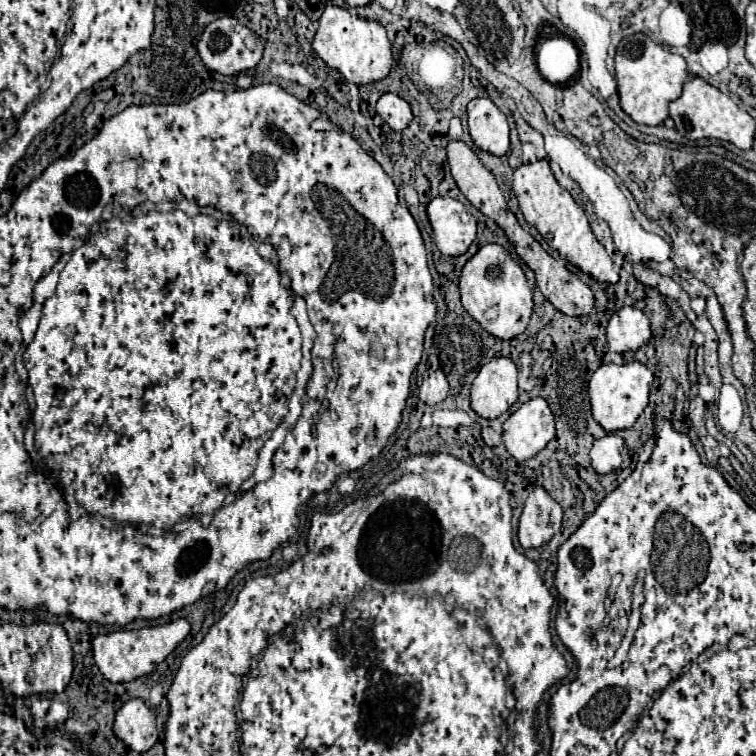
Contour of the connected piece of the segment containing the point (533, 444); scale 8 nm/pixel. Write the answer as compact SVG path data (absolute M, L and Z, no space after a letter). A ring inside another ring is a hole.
M530 398L504 422L504 444L516 460L536 456L554 438L554 414L544 398Z

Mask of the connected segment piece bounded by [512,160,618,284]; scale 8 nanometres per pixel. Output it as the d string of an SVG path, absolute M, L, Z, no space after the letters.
M538 160L534 164L522 164L514 172L512 190L520 202L520 212L526 222L532 224L550 244L550 248L558 250L570 264L580 268L584 274L590 274L598 282L614 284L618 282L618 272L614 268L612 258L606 248L596 240L584 210L572 200L572 196L556 182L548 160Z

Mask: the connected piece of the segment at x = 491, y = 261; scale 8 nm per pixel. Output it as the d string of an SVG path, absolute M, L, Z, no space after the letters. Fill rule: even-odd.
M500 244L482 246L464 264L458 288L464 310L492 336L502 340L512 340L526 330L532 314L532 288L524 276L524 270ZM488 310L494 310L494 316L488 314Z

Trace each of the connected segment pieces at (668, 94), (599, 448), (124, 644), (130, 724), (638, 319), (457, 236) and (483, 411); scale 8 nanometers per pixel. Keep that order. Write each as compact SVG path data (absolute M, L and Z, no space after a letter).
M646 34L624 38L616 50L616 82L622 110L636 122L658 126L668 118L668 104L680 98L682 86L688 80L686 60L656 44Z
M606 434L604 438L598 438L590 448L592 468L598 474L614 472L622 464L622 454L620 454L622 446L624 446L624 440L618 434Z
M178 618L168 624L148 626L140 630L116 630L110 634L100 634L92 640L94 662L110 682L128 682L140 676L150 674L164 658L190 634L190 622L186 618Z
M128 700L118 712L114 722L116 736L134 752L150 750L158 740L156 714L144 704L144 700Z
M624 306L616 310L606 326L608 348L618 354L628 350L636 352L650 340L650 336L652 332L648 316L634 306Z
M434 198L428 204L428 218L434 242L444 256L464 254L476 238L476 220L472 220L464 204L454 198Z
M510 358L488 362L470 386L472 410L486 420L504 414L518 400L518 368Z

